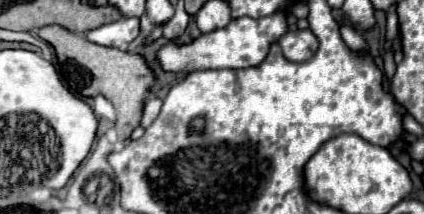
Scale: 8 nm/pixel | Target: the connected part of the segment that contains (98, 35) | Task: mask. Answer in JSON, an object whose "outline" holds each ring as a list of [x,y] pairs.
{"outline":[[[123,17],[121,21],[101,25],[97,29],[87,31],[87,39],[97,43],[97,45],[107,45],[107,47],[125,47],[139,35],[139,19],[137,17]]]}

